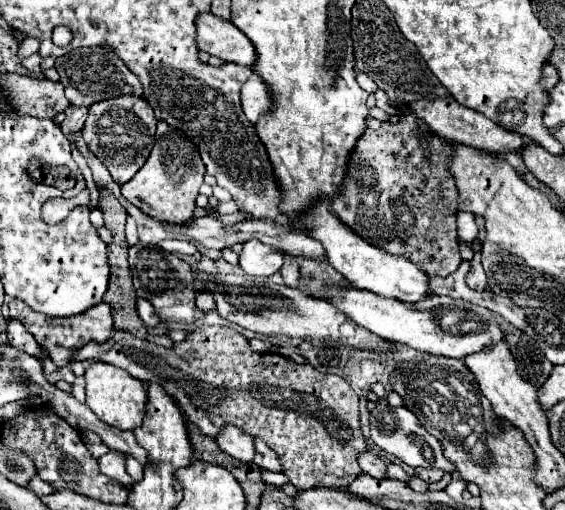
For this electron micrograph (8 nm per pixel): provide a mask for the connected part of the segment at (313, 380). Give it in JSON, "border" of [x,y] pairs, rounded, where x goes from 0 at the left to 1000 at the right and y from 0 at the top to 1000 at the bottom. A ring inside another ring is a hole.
{"border":[[[354,639],[336,651],[336,659],[308,675],[304,682],[290,682],[237,659],[234,651],[198,647],[195,667],[184,675],[159,667],[152,678],[131,690],[124,710],[149,706],[177,706],[205,714],[241,741],[255,749],[280,749],[297,761],[297,769],[319,788],[329,820],[372,859],[382,859],[400,831],[428,839],[446,859],[464,859],[499,902],[503,929],[510,929],[513,945],[527,961],[545,961],[563,949],[602,957],[641,925],[634,898],[651,886],[644,851],[637,843],[637,812],[634,812],[634,773],[627,761],[595,733],[563,729],[552,714],[527,714],[499,694],[481,690],[450,690],[439,678],[439,667],[411,643],[396,639]]]}

